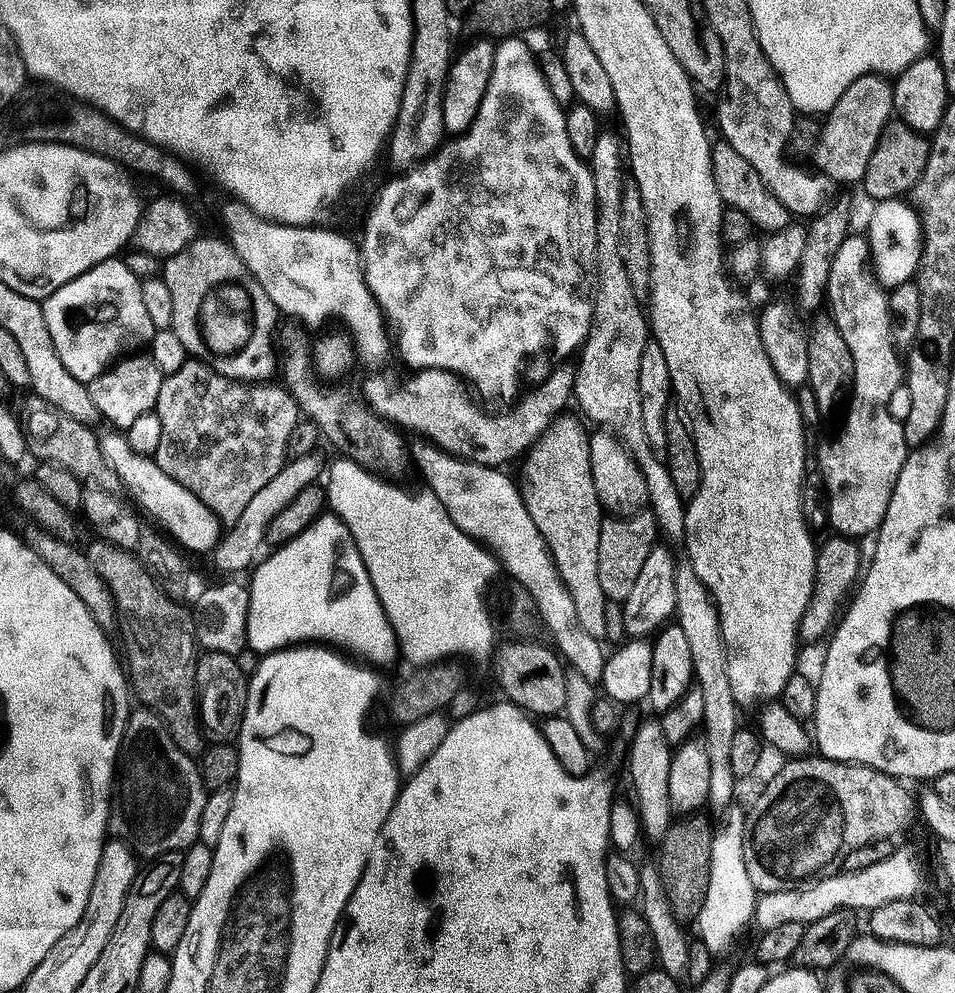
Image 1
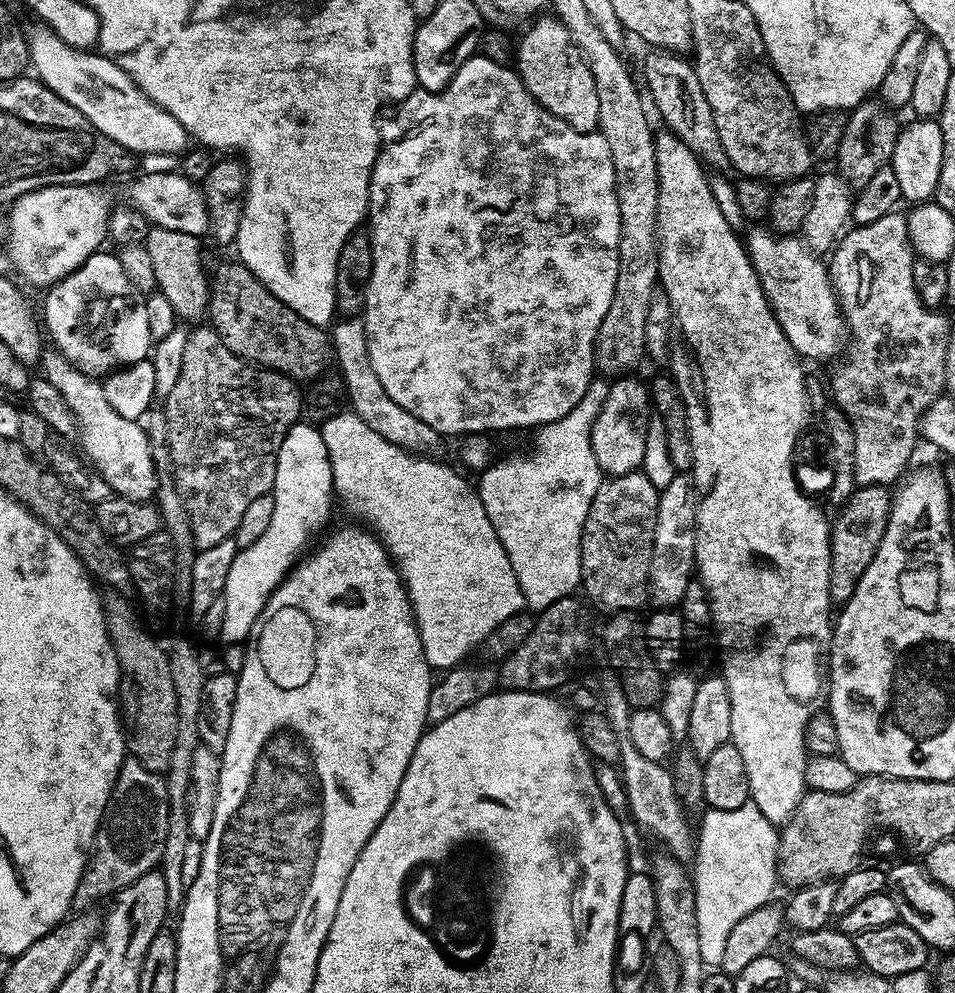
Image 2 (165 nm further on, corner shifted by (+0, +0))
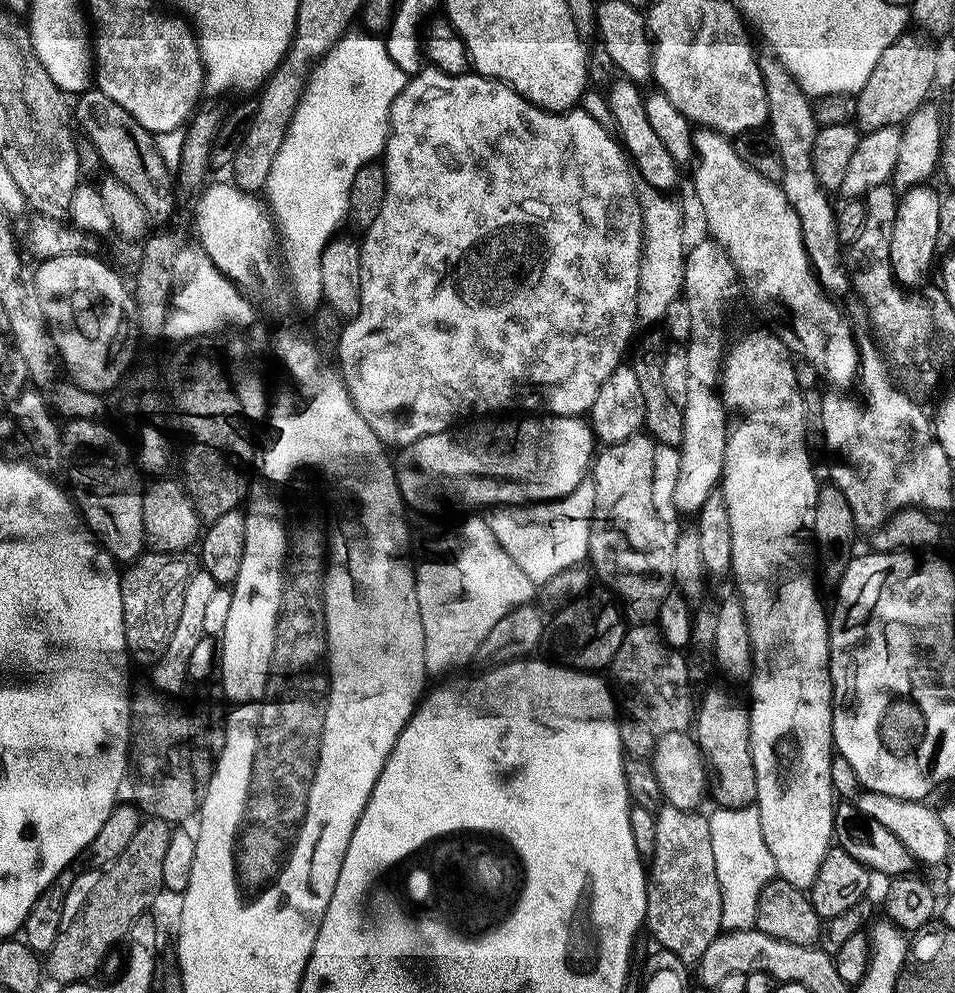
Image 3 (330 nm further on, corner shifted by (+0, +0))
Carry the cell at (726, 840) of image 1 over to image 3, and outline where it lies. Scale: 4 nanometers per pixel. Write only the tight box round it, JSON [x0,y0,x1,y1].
[709,805,777,932]

